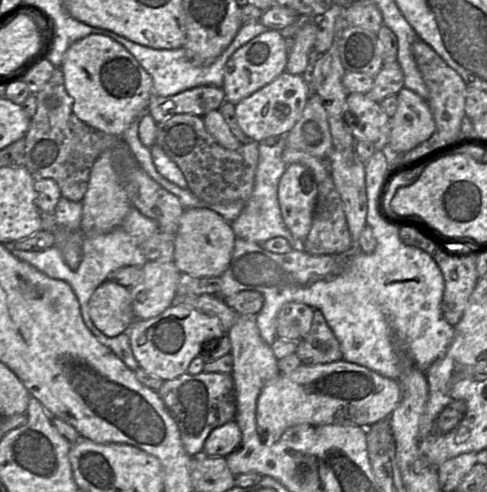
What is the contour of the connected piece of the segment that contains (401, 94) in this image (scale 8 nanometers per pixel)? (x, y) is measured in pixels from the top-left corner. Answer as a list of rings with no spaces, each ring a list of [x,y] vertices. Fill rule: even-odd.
[[[403,87],[397,94],[397,109],[387,127],[387,151],[407,152],[428,140],[435,131],[427,101]]]

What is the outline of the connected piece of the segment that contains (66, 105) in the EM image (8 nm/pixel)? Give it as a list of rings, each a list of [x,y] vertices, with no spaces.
[[[55,67],[51,78],[42,90],[35,94],[36,112],[30,120],[25,138],[25,165],[34,179],[53,179],[62,197],[81,202],[87,192],[90,173],[100,151],[93,147],[91,130],[72,110],[72,98],[68,95],[64,76]]]

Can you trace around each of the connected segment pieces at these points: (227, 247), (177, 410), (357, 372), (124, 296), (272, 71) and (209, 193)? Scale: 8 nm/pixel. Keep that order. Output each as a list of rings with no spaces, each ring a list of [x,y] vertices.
[[[205,208],[185,209],[175,235],[174,263],[181,273],[195,278],[221,277],[229,267],[235,233],[220,214]]]
[[[204,371],[197,375],[185,373],[176,379],[164,381],[157,393],[175,420],[183,447],[191,457],[203,455],[204,443],[209,434],[215,428],[235,420],[236,417],[232,374]]]
[[[344,359],[326,364],[302,364],[290,374],[279,375],[262,389],[257,401],[257,432],[260,437],[265,434],[263,443],[271,446],[288,428],[297,425],[356,425],[367,429],[391,416],[401,400],[401,394],[398,381]]]
[[[107,280],[92,294],[89,314],[94,325],[108,337],[127,332],[134,321],[130,288]]]
[[[267,30],[237,49],[224,68],[223,91],[226,101],[237,104],[263,88],[286,70],[288,52],[285,38],[277,30]]]
[[[175,114],[157,123],[156,144],[183,173],[188,189],[210,204],[246,202],[252,195],[259,160],[258,142],[247,140],[235,150],[221,146],[207,131],[203,118],[192,114]]]

